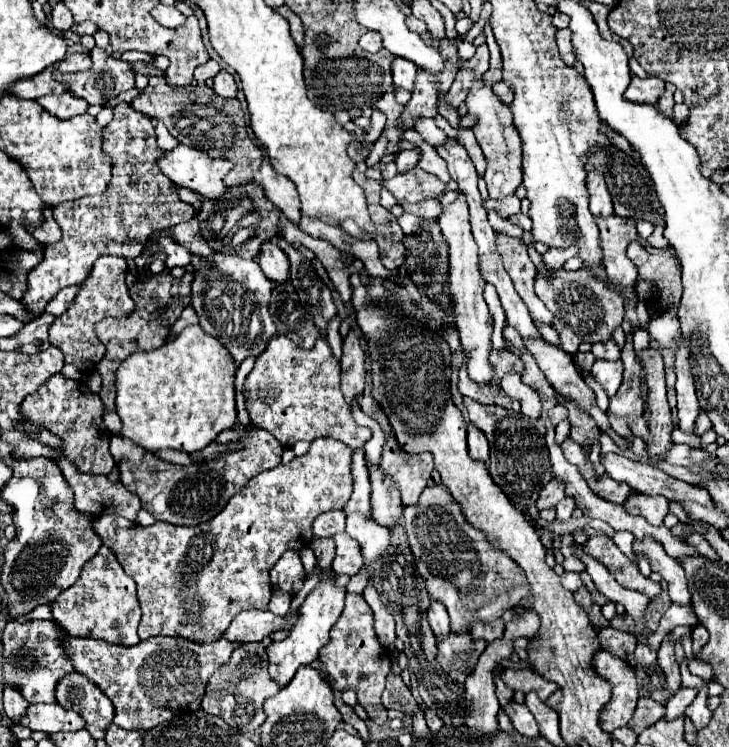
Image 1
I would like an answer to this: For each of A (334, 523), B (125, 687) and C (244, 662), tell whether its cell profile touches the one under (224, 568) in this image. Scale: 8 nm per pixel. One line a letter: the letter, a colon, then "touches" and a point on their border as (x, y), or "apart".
A: touches (321, 514)
B: touches (183, 637)
C: apart

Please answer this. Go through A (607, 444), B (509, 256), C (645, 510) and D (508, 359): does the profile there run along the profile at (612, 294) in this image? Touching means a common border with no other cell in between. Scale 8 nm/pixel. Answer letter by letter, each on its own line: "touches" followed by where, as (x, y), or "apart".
A: apart
B: touches (542, 300)
C: apart
D: apart

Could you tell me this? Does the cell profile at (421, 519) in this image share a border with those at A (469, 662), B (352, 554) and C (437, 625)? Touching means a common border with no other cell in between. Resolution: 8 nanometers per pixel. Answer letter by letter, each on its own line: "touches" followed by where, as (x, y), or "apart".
A: touches (459, 633)
B: apart
C: touches (446, 610)

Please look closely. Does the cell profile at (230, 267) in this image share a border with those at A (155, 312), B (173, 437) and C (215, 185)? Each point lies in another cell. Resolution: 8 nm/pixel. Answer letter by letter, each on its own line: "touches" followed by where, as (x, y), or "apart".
A: touches (190, 287)
B: touches (219, 341)
C: apart

